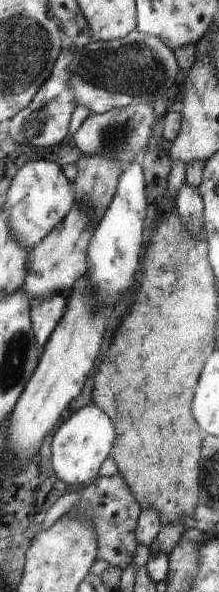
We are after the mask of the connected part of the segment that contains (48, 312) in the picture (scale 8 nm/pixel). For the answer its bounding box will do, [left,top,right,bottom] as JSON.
[31,292,67,352]

